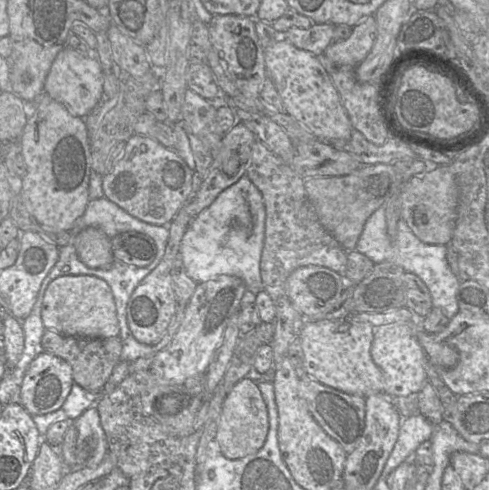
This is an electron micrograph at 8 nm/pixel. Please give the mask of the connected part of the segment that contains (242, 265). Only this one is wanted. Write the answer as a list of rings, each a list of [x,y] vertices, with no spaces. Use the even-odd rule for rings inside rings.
[[[244,174],[224,189],[191,221],[180,244],[186,274],[197,283],[220,275],[236,276],[253,293],[262,290],[260,259],[265,237],[266,210],[259,189]]]

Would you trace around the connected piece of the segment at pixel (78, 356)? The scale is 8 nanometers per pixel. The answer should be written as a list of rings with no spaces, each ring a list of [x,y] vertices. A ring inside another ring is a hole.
[[[46,329],[41,340],[45,352],[58,356],[72,368],[74,383],[92,392],[101,392],[116,364],[121,360],[122,343],[119,337],[84,338]]]

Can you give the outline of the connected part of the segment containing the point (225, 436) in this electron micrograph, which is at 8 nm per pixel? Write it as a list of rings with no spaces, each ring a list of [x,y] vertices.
[[[243,378],[227,393],[217,423],[216,441],[228,459],[239,459],[257,452],[265,443],[269,430],[267,407],[253,379]]]

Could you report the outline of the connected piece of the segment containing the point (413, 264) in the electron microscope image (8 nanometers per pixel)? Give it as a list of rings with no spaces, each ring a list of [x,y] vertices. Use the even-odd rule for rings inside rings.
[[[385,203],[366,221],[355,250],[367,256],[375,264],[392,262],[400,266],[405,272],[417,275],[430,291],[433,309],[441,310],[449,318],[460,311],[457,291],[461,280],[452,272],[448,264],[449,246],[422,242],[401,218],[397,224],[396,237],[391,239],[387,233]]]

